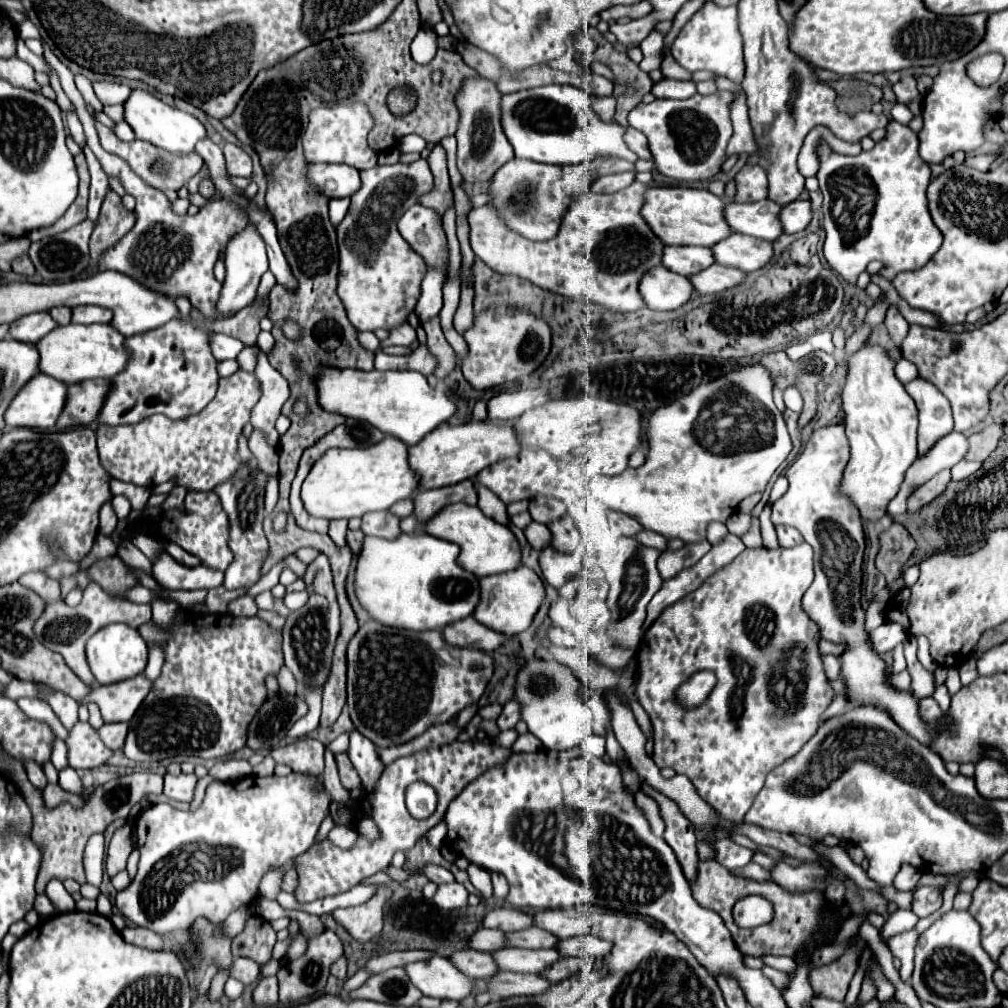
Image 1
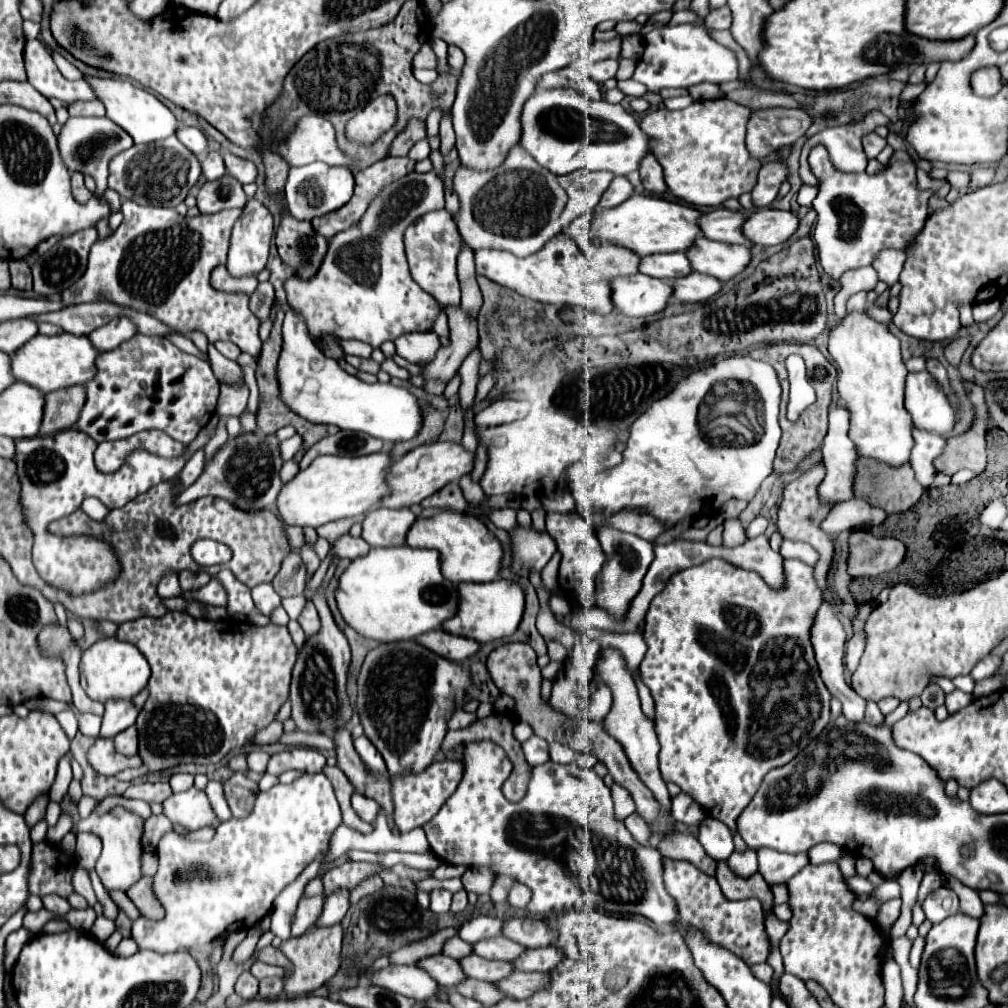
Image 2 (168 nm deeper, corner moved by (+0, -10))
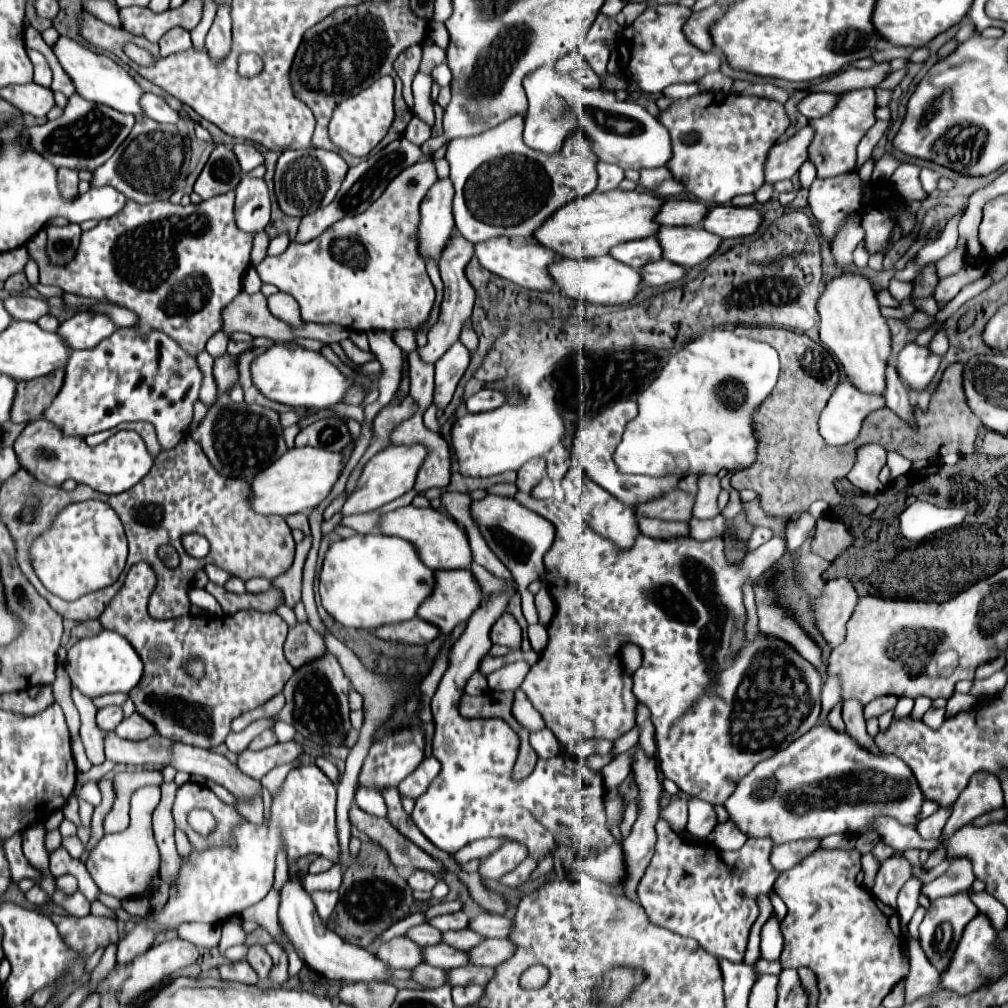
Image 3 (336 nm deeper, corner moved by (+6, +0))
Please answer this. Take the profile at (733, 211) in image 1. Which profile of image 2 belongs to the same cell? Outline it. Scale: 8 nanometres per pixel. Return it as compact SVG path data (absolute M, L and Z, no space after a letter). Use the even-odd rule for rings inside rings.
M717 208L717 210L703 214L699 220L699 226L709 240L753 246L751 240L747 240L747 236L743 236L743 220L747 220L745 212Z

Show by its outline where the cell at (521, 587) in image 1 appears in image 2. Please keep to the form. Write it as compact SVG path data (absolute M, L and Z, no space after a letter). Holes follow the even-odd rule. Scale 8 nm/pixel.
M501 578L485 584L459 584L459 594L461 594L459 612L453 616L453 620L447 620L443 624L443 630L477 640L481 644L499 638L509 638L517 632L525 612L525 590L517 582Z

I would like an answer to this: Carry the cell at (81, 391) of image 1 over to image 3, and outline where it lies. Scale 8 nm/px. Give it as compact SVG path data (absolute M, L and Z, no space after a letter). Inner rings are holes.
M53 370L53 374L17 382L17 398L13 398L13 418L11 422L31 422L41 418L43 410L51 404L63 386L65 370Z

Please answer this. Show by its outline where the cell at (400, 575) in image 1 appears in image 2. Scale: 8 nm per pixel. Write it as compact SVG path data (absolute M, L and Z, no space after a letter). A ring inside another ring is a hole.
M407 544L395 548L371 548L367 556L355 558L343 572L337 588L337 606L347 624L361 636L379 642L399 642L413 640L429 630L437 630L445 620L453 618L459 608L459 590L457 584L449 582L441 574L441 554L437 550L421 550Z

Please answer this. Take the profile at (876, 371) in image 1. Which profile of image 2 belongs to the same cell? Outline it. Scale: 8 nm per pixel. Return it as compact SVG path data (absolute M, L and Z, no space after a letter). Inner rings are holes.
M847 314L845 320L833 326L829 334L828 351L838 366L837 390L851 414L849 438L855 442L857 456L873 458L895 468L903 466L903 462L909 460L909 454L915 442L913 442L911 416L907 416L907 410L903 404L903 384L905 384L907 368L901 360L899 340L887 330L885 324L877 324L865 314Z

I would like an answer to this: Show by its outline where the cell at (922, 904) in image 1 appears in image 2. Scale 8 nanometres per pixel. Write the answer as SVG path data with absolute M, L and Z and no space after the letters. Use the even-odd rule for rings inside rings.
M941 888L941 890L937 890L937 892L933 892L925 898L923 912L925 912L925 918L929 922L937 924L937 922L945 920L947 916L957 914L959 912L957 904L959 904L959 900L953 894L953 890L951 888Z

